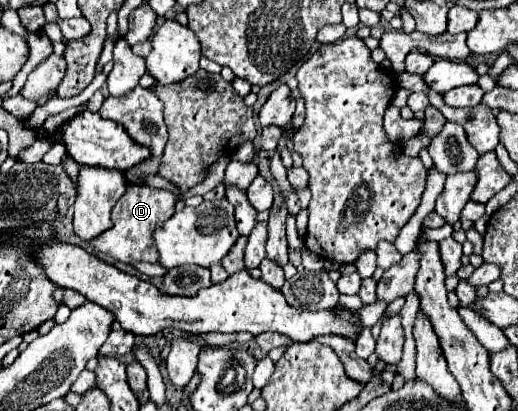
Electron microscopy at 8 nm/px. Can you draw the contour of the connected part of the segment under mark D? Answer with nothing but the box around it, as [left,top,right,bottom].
[90,186,176,264]

